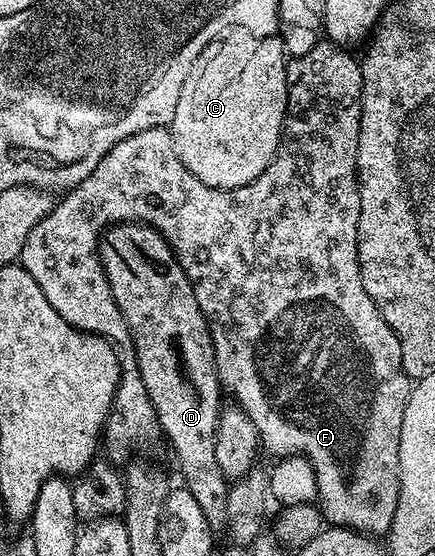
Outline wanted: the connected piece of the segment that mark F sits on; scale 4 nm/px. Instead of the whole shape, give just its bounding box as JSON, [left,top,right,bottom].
[18,39,413,535]

